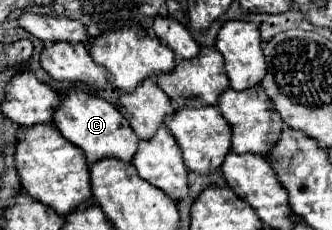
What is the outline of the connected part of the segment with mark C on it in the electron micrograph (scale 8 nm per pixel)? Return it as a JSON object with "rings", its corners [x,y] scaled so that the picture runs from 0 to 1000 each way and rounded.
{"rings":[[[214,387],[184,413],[184,457],[160,500],[160,543],[202,596],[220,630],[250,648],[262,700],[292,700],[304,683],[358,683],[364,700],[395,700],[413,665],[413,596],[383,543],[383,517],[352,483],[346,457],[322,448],[298,413],[250,387]]]}

